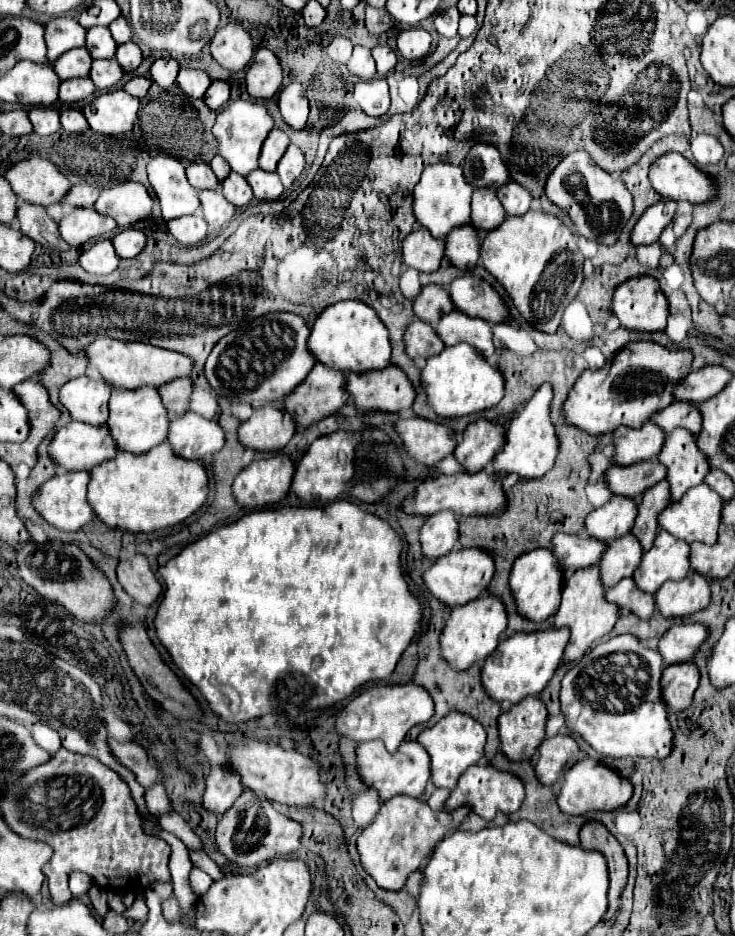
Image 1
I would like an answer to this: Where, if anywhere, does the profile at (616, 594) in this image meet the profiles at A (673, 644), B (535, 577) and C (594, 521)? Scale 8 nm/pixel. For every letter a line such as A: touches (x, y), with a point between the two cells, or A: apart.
A: apart
B: apart
C: apart

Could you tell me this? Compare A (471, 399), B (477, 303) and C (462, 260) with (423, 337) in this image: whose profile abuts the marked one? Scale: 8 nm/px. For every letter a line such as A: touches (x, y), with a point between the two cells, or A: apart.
A: touches (434, 354)
B: apart
C: apart

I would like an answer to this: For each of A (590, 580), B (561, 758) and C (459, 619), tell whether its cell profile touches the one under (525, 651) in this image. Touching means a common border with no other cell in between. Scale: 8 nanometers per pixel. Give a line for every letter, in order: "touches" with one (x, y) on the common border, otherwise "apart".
A: touches (567, 641)
B: apart
C: touches (494, 650)

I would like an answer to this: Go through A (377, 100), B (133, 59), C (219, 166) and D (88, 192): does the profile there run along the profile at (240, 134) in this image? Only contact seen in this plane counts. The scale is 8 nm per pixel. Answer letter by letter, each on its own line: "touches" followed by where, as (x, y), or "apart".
A: apart
B: apart
C: touches (225, 160)
D: apart

